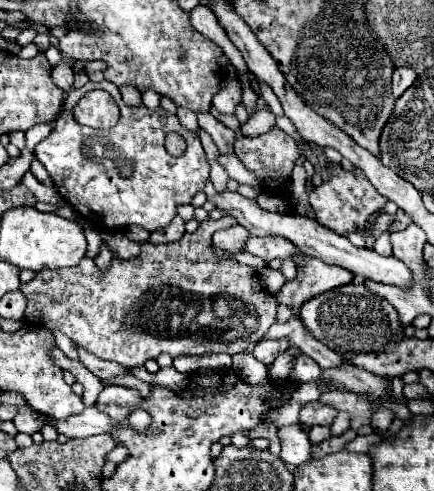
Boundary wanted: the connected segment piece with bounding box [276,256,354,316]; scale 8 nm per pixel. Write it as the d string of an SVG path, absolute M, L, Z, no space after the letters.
M304 256L302 264L298 264L296 278L282 286L276 300L278 300L278 304L290 306L292 312L298 316L298 308L306 300L310 300L326 290L350 284L352 278L354 278L354 274L348 272L346 268L338 268L338 266L326 264L322 260L314 260L312 256Z

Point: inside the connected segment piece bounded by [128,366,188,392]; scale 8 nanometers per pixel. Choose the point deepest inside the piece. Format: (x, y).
(170, 377)

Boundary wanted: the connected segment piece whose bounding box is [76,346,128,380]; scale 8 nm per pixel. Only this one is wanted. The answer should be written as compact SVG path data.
M76 346L76 352L78 352L80 362L82 362L94 376L98 376L100 380L108 380L108 378L112 378L112 376L128 374L126 368L122 368L120 364L110 364L110 362L106 362L106 360L100 360L98 356L90 354L88 350L84 350L84 348L80 348L80 346Z

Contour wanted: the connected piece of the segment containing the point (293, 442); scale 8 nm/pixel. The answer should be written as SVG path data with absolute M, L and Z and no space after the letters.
M294 424L294 426L282 426L278 430L278 436L280 436L280 444L282 444L282 450L280 450L280 458L288 464L294 464L294 466L300 466L304 464L310 456L310 440L308 440L308 432Z

